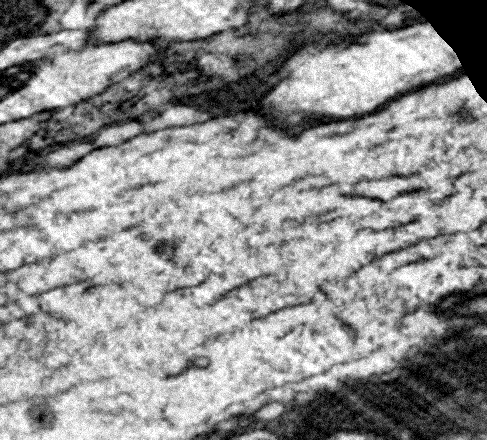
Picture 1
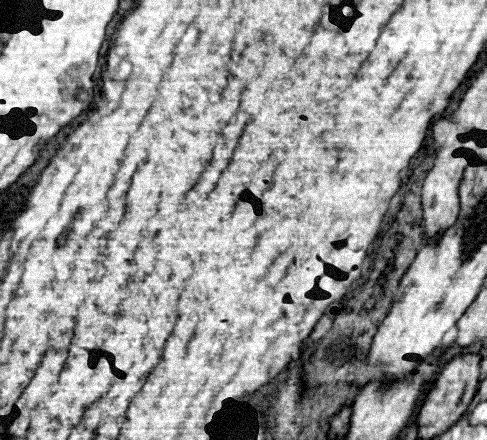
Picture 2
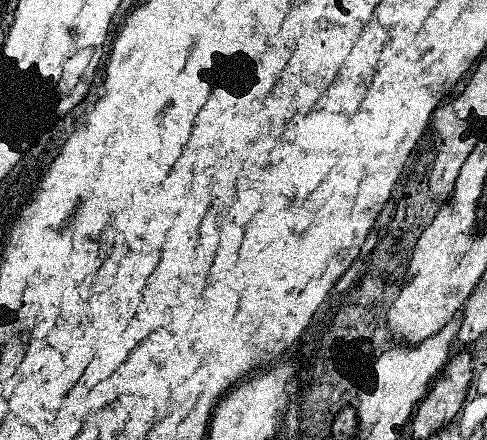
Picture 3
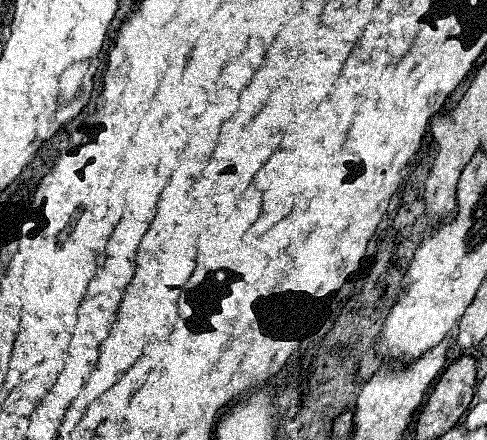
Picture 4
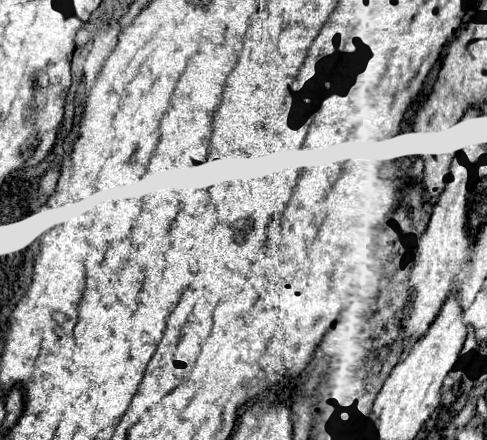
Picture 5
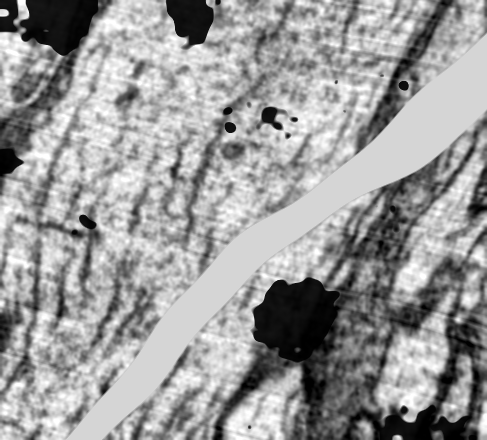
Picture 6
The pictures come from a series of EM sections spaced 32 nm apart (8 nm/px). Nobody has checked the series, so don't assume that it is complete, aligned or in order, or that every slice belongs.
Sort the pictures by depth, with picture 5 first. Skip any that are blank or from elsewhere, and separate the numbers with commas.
5, 1, 6, 3, 4, 2

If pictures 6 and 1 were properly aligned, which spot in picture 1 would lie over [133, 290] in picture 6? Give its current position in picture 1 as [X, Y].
[334, 228]

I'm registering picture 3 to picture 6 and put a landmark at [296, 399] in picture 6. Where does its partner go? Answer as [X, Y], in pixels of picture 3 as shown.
[288, 393]

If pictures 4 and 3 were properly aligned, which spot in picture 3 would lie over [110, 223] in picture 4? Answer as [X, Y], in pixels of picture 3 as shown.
[111, 212]

